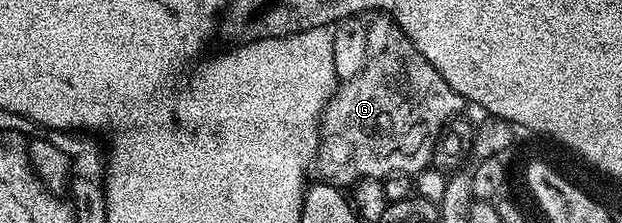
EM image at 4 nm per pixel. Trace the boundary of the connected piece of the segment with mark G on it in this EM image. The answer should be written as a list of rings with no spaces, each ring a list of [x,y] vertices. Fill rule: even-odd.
[[[366,55],[362,73],[343,80],[333,90],[320,116],[319,178],[333,187],[348,189],[362,179],[383,181],[389,175],[419,175],[429,166],[436,138],[445,130],[443,125],[438,125],[440,117],[451,124],[455,115],[466,107],[466,100],[449,83],[436,81],[436,91],[428,91],[432,103],[426,105],[426,111],[436,113],[436,125],[414,125],[406,103],[400,103],[398,83],[394,83],[394,77],[384,75],[374,57],[380,55]],[[434,97],[438,99],[436,103]]]

